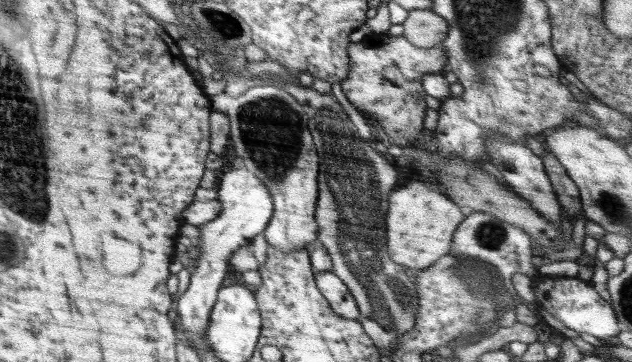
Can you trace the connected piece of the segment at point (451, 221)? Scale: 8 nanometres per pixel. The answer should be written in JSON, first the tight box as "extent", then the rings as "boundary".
{"extent":[386,182,464,270],"boundary":[[[430,182],[407,183],[389,196],[390,210],[386,216],[386,249],[392,261],[418,270],[440,263],[440,256],[453,253],[454,231],[464,220],[458,205]]]}

